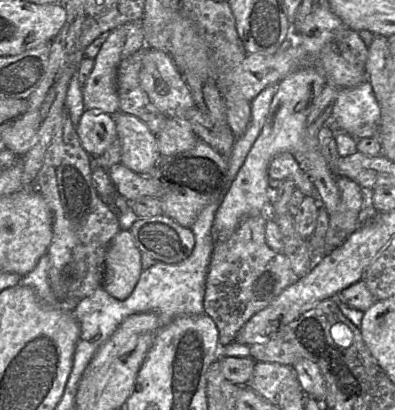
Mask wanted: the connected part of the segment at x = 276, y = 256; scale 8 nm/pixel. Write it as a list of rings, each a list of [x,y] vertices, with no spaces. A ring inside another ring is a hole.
[[[266,214],[247,216],[227,240],[213,243],[203,306],[217,326],[220,348],[233,343],[240,328],[296,280],[288,258],[267,245],[266,222]]]

